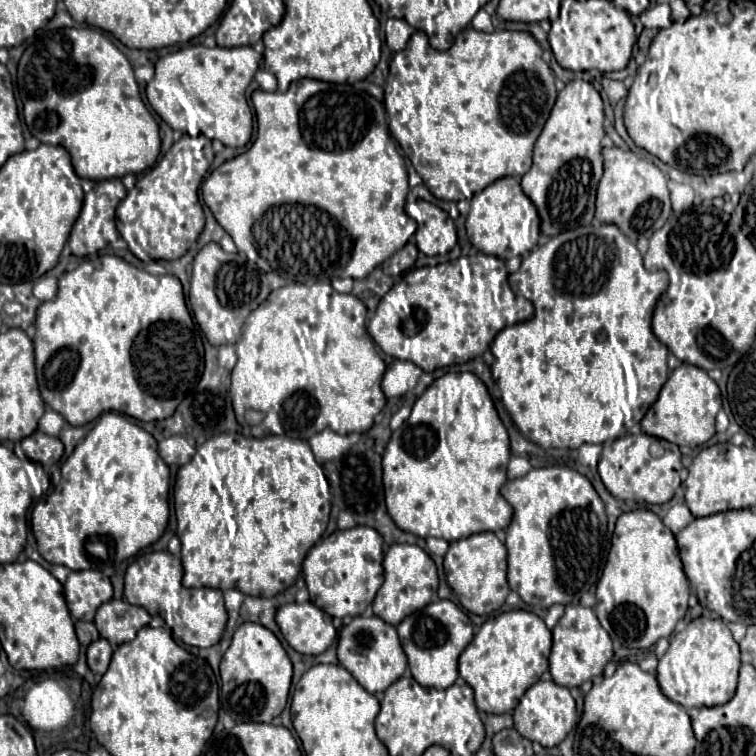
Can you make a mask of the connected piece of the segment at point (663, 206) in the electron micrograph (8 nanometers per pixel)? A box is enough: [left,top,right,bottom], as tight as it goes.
[595,147,671,241]

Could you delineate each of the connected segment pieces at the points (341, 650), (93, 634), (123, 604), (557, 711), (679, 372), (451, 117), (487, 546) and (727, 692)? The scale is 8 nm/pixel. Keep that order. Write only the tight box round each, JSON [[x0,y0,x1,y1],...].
[[337,615,407,693],[75,621,100,647],[95,599,151,647],[513,681,577,747],[641,363,721,447],[384,27,557,201],[445,533,509,615],[657,617,739,707]]

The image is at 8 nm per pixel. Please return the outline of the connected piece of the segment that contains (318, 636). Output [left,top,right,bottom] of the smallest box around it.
[275,603,335,655]

